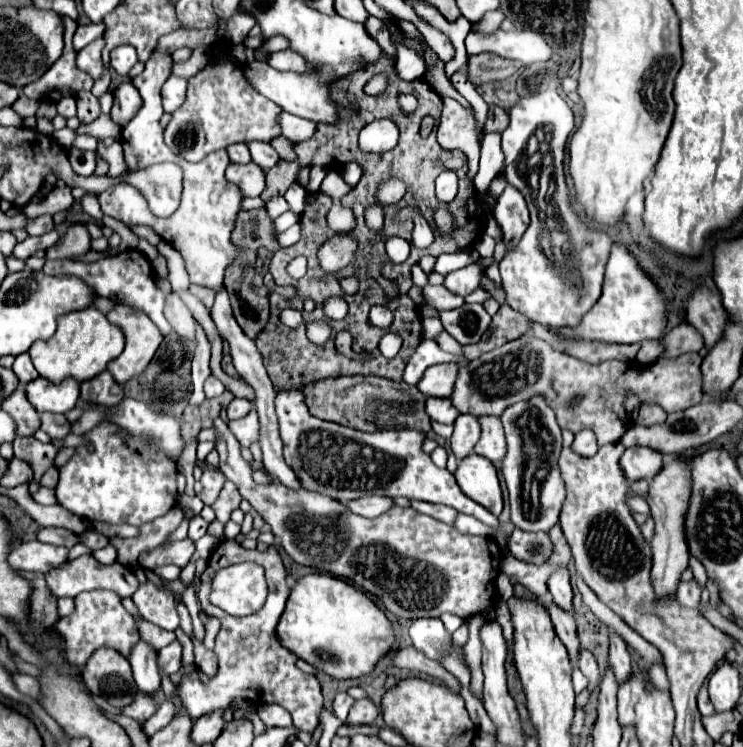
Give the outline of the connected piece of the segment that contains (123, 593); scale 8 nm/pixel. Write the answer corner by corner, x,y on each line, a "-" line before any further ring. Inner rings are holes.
91,554
89,556
79,556
71,562
65,562
63,566
59,568
53,568
51,572
45,574
45,580
51,588
51,592
57,596
57,598
63,598
63,596
69,596
69,598
75,598
77,594
81,592
87,592
87,590
113,590
117,592
121,598
131,597
139,587
139,581
135,578
133,570
115,562
115,564
101,564
97,562

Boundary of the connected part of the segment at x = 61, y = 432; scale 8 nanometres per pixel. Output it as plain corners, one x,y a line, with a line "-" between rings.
41,414
41,428
53,440
65,440
71,434
71,424
67,426
67,418
63,414

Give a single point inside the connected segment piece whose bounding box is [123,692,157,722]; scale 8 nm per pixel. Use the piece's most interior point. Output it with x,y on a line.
143,707

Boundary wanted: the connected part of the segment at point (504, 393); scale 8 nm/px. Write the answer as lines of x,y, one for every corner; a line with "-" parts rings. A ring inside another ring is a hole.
523,334
521,338
511,340
477,360
471,360
467,368
461,368
451,400
453,406
465,414
501,416
509,404
541,396
555,412
561,428
571,430
573,434
589,428
597,434
599,446
605,446
619,442
623,430
627,430
631,424
631,418
625,410
627,394
635,394
639,402
645,404
659,404
667,414
681,412
689,406
699,404
703,400
701,356
697,352
681,354
679,358
661,358
647,366
641,366
639,362
587,364
569,354
553,350
545,340
-
575,396
581,396
581,402
575,408
569,408
567,402

